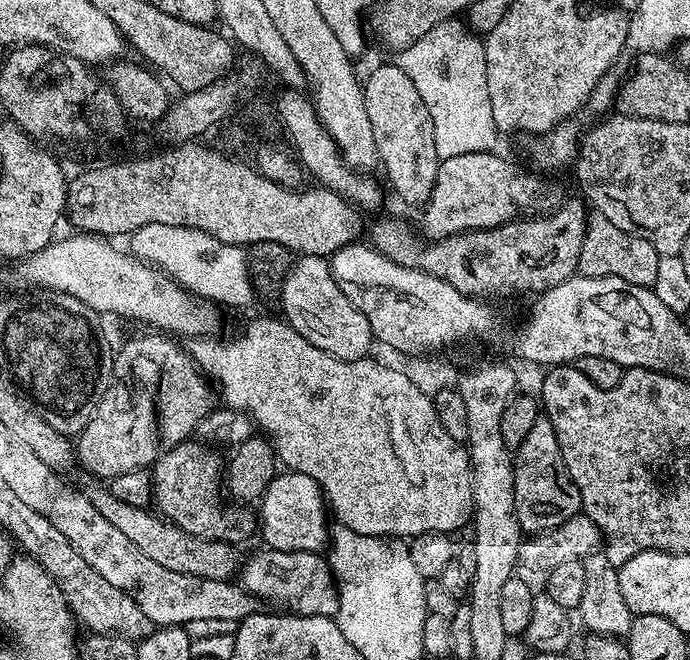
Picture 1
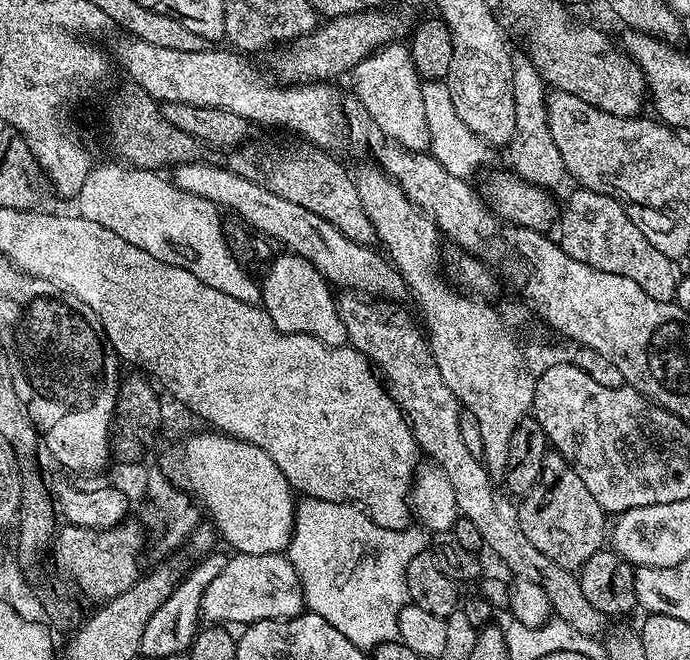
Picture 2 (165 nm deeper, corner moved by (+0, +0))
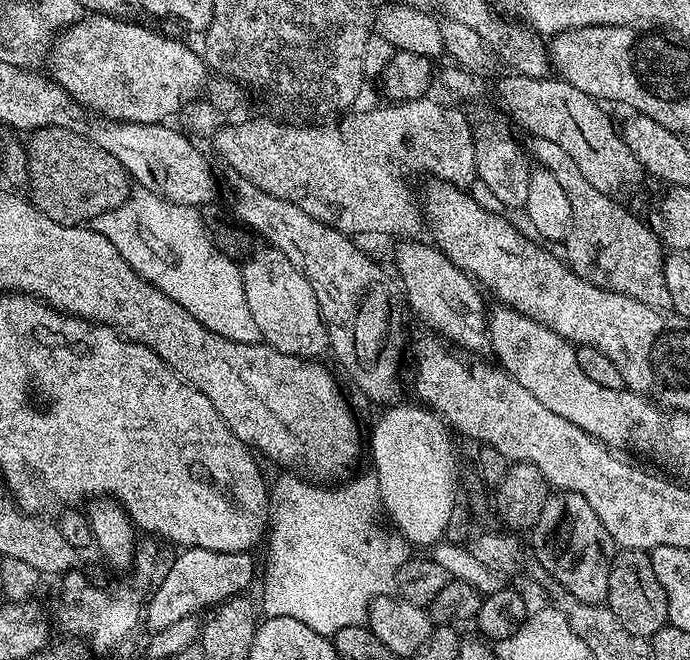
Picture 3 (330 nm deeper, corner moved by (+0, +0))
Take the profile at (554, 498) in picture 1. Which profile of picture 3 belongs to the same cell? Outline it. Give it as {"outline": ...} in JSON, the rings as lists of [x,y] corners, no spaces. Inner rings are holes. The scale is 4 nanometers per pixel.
{"outline":[[[553,491],[548,497],[548,501],[542,506],[542,514],[538,514],[538,522],[530,529],[530,537],[532,536],[532,548],[530,544],[530,552],[536,555],[536,564],[547,570],[549,577],[555,583],[561,584],[570,594],[574,594],[574,598],[578,598],[587,604],[604,604],[608,599],[608,583],[610,582],[610,570],[612,569],[612,560],[616,557],[618,545],[612,541],[611,534],[606,530],[606,526],[602,526],[602,522],[598,518],[598,514],[594,514],[594,510],[590,510],[590,502],[586,502],[586,498],[582,498],[582,494],[577,492]]]}

